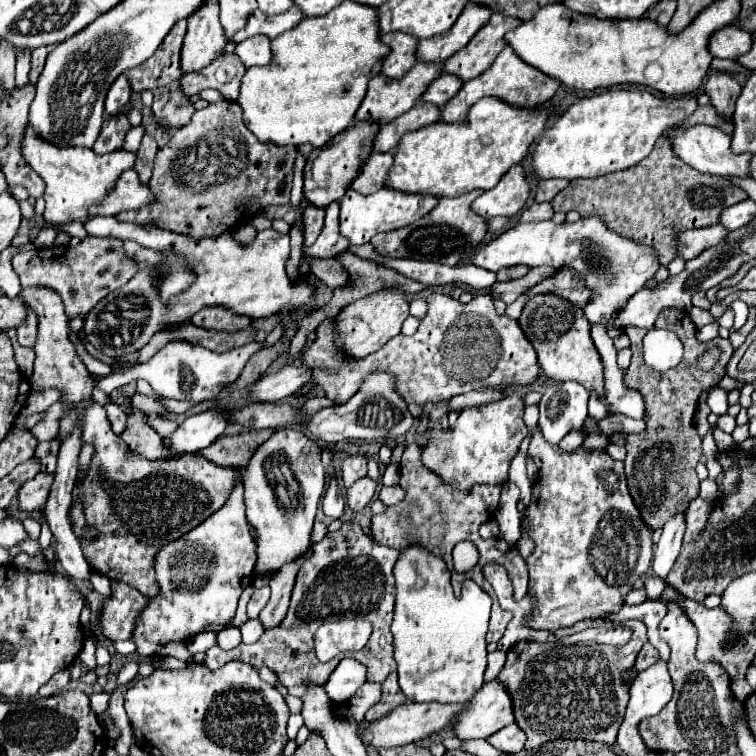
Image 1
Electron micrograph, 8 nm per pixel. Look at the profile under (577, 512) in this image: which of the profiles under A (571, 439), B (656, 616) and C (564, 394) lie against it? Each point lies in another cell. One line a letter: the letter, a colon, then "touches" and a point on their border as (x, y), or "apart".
A: touches (566, 450)
B: touches (612, 612)
C: touches (545, 437)

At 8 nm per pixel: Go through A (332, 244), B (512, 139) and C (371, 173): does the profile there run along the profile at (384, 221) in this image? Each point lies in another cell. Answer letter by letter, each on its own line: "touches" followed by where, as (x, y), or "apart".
A: touches (339, 225)
B: touches (413, 192)
C: touches (366, 194)

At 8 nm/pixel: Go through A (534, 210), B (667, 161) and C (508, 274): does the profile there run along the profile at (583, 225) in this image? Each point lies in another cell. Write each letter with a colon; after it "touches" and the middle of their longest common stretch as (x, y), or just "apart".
A: touches (534, 221)
B: touches (626, 236)
C: touches (514, 265)

